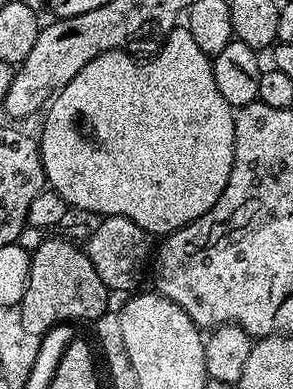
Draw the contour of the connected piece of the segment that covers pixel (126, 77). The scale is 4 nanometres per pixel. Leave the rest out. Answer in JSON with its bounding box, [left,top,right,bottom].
[40,27,235,235]

